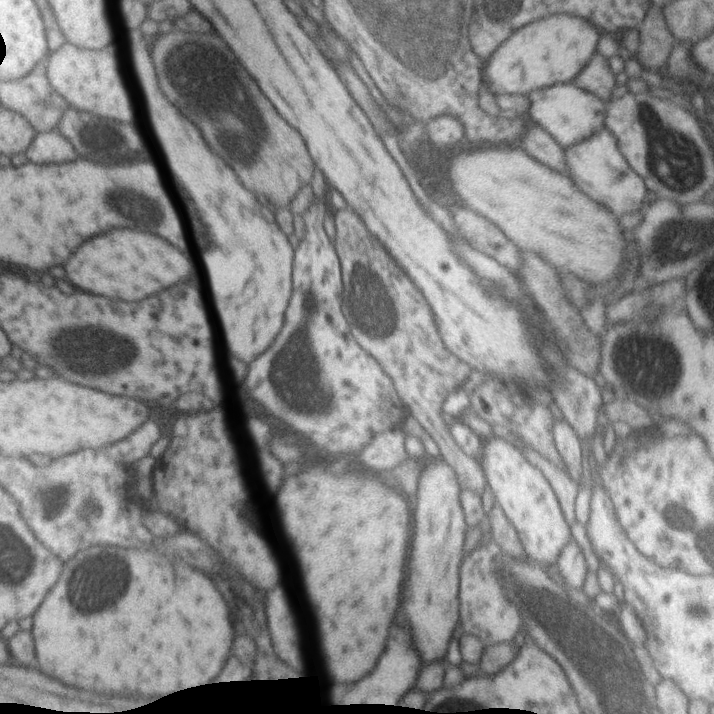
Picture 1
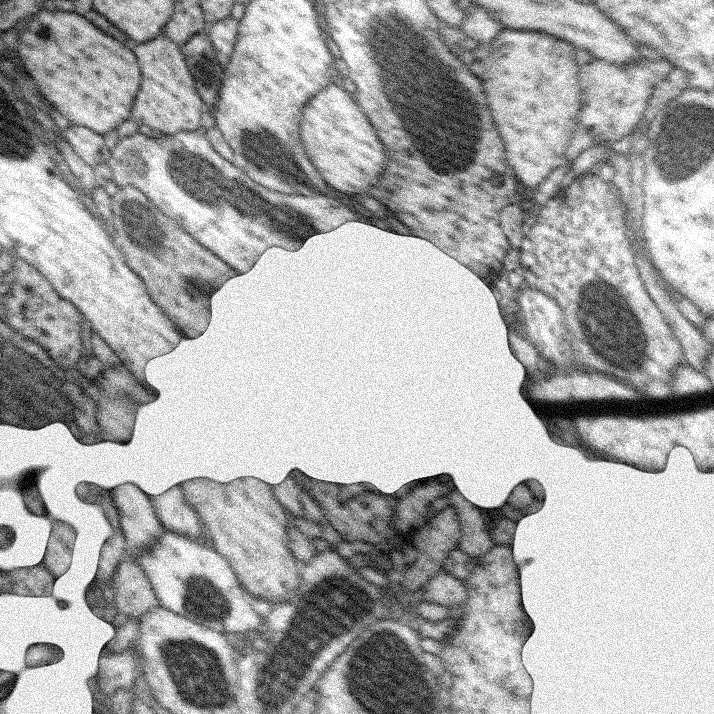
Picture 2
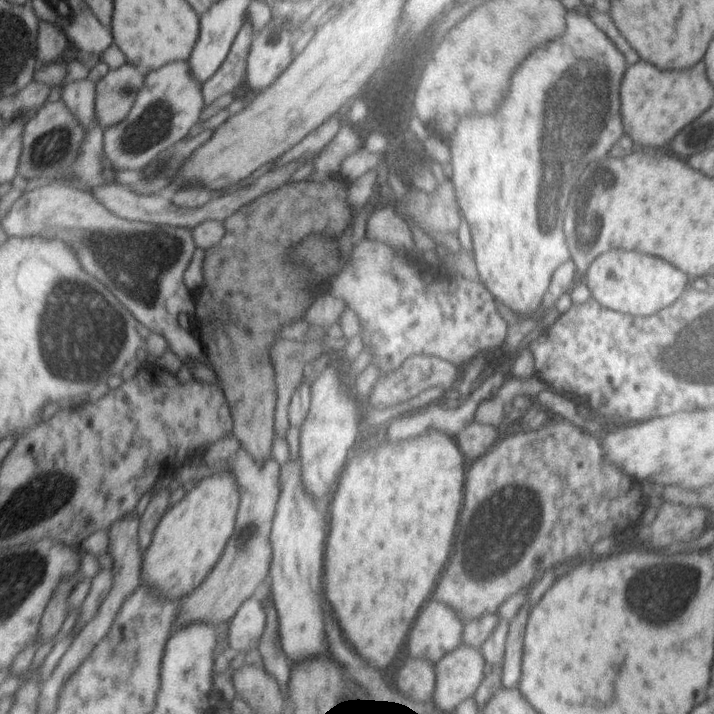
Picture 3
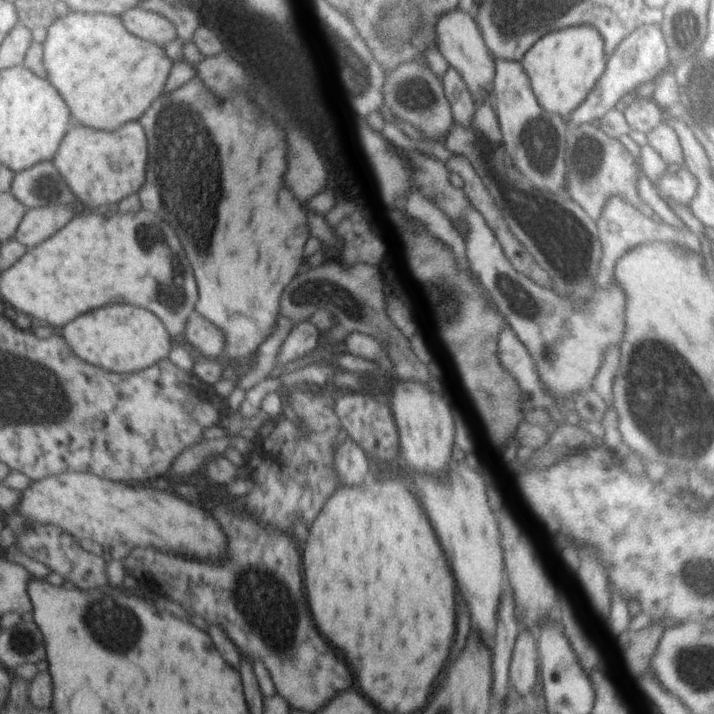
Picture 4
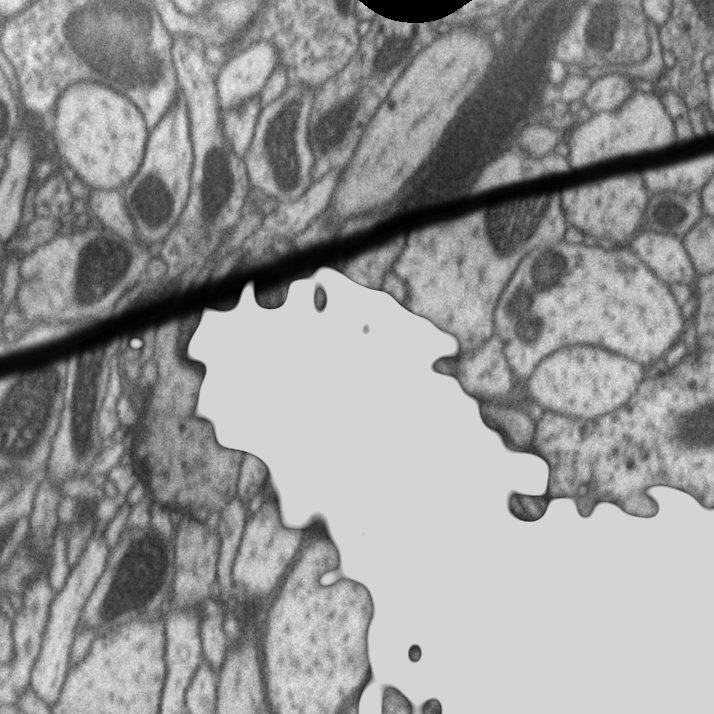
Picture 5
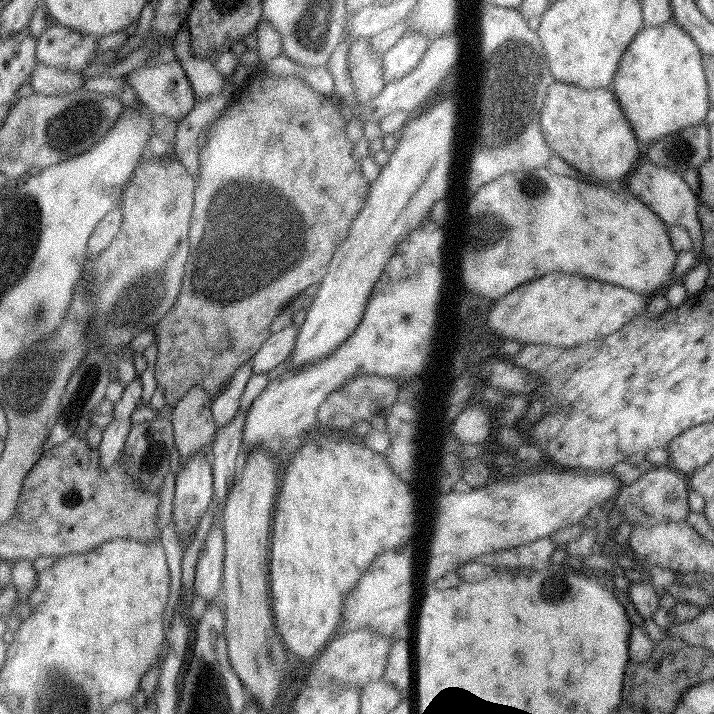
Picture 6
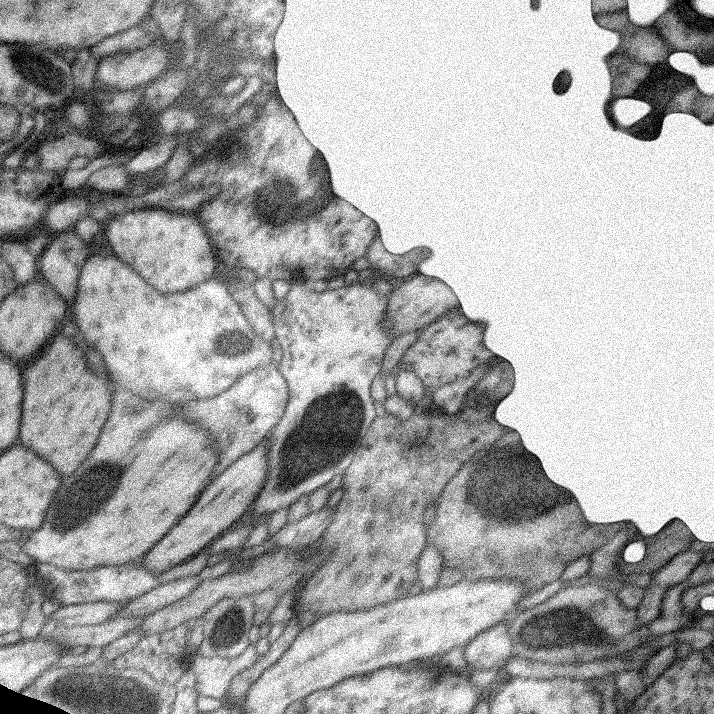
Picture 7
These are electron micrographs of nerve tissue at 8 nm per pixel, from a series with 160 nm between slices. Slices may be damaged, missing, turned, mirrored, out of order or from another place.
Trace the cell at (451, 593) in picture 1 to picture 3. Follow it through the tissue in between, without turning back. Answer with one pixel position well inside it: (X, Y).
(331, 425)

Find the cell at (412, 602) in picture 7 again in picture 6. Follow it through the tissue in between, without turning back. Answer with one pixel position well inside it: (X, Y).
(15, 257)

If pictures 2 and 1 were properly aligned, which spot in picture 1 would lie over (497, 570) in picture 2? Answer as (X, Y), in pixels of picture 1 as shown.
(530, 446)

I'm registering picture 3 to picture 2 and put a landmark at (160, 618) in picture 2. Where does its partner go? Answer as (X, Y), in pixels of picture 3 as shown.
(111, 108)

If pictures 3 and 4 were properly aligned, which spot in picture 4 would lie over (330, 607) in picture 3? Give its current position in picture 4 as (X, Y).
(437, 663)

